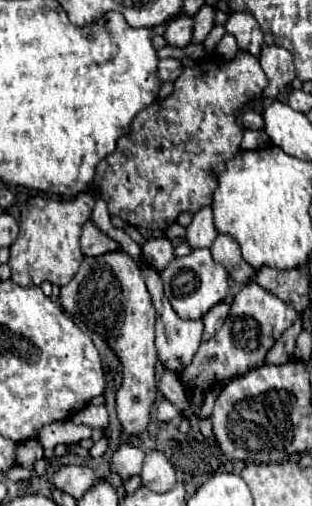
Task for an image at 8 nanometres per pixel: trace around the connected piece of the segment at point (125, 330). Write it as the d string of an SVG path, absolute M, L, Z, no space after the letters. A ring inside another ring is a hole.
M113 251L99 257L83 257L75 277L61 287L61 305L67 313L85 323L91 331L99 333L107 345L117 355L123 377L115 393L117 419L123 427L123 433L137 435L147 429L151 419L151 409L157 399L157 381L155 381L155 307L147 293L145 281L141 277L139 265L125 253ZM111 319L111 331L109 331Z

